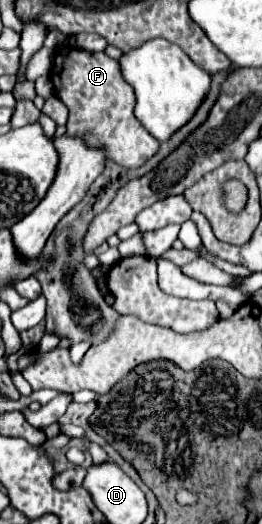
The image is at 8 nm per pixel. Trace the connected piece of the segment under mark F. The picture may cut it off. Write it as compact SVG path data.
M62 47L56 51L54 69L50 71L56 97L68 107L66 135L82 137L90 149L100 149L106 159L136 169L144 165L160 147L160 143L134 117L134 93L122 81L118 63L106 53L92 53L78 47Z

